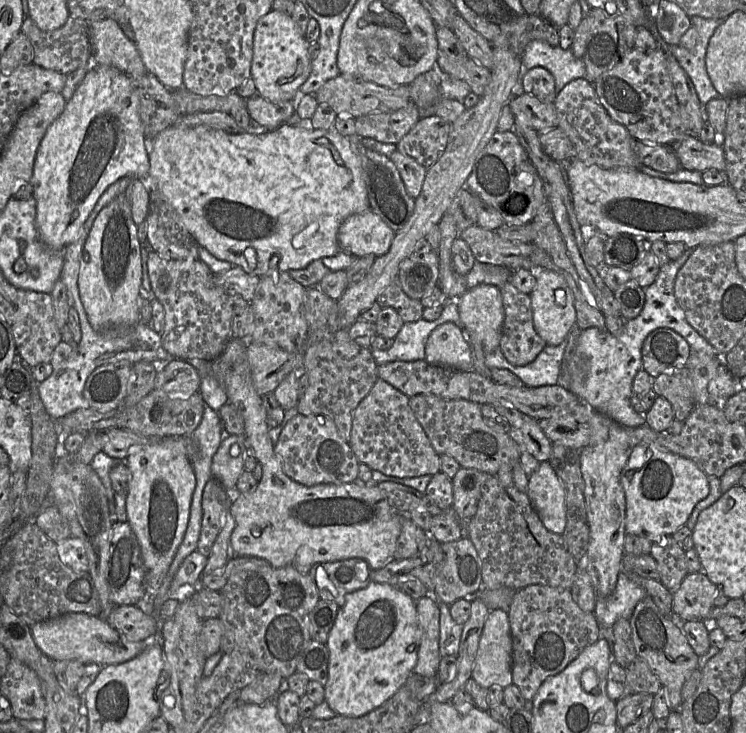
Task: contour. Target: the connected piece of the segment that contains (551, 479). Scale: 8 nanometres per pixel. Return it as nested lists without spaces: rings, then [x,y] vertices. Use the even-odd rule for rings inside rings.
[[[549,461],[541,462],[529,477],[527,494],[544,526],[562,535],[567,524],[566,495]]]

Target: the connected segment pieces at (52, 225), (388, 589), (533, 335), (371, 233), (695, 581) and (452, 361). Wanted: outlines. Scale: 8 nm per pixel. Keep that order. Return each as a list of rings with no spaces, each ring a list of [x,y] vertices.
[[[95,65],[86,73],[62,114],[48,127],[36,153],[29,183],[36,201],[36,227],[40,239],[52,249],[64,250],[76,240],[99,198],[110,185],[124,177],[147,182],[149,146],[139,114],[139,96],[130,77],[115,67]]]
[[[371,581],[367,587],[346,594],[346,603],[339,608],[326,643],[329,664],[324,701],[338,715],[347,717],[361,717],[380,707],[413,673],[418,660],[420,639],[416,601],[397,587]]]
[[[507,282],[499,288],[505,313],[500,349],[512,365],[526,366],[535,361],[547,346],[534,327],[531,297],[519,291],[511,282]]]
[[[368,209],[347,217],[338,230],[338,244],[341,251],[357,258],[386,254],[396,235],[376,213]]]
[[[703,571],[688,574],[673,593],[673,612],[683,621],[704,621],[714,608],[717,586]]]
[[[446,322],[432,331],[425,346],[425,360],[437,366],[472,371],[472,349],[466,331]]]

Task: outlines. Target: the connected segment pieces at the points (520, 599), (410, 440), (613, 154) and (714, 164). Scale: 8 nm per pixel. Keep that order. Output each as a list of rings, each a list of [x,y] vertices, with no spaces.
[[[530,585],[518,590],[512,600],[510,608],[508,610],[508,617],[511,628],[512,636],[512,683],[516,685],[525,700],[532,701],[542,683],[549,677],[555,676],[562,672],[570,662],[576,659],[581,652],[588,646],[594,644],[599,640],[600,625],[594,615],[594,613],[584,612],[573,600],[571,589],[555,588],[544,585]]]
[[[378,378],[353,414],[349,445],[359,463],[366,464],[373,471],[379,471],[385,475],[398,478],[433,476],[441,472],[440,455],[434,450],[423,427],[416,419],[409,400],[410,398],[401,391]]]
[[[586,78],[575,79],[557,94],[554,105],[558,128],[562,129],[575,147],[575,159],[603,169],[635,168],[641,163],[634,152],[635,139],[628,130],[614,121],[596,94],[594,85]]]
[[[687,134],[671,144],[679,159],[681,168],[702,172],[706,169],[726,169],[723,146],[719,142],[703,143],[696,136]]]

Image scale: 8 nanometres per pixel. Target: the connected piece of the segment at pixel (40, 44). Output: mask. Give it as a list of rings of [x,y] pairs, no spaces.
[[[69,16],[66,23],[54,31],[40,30],[30,17],[25,17],[21,32],[33,47],[33,64],[61,74],[69,74],[84,66],[92,57],[90,23],[82,18]]]

